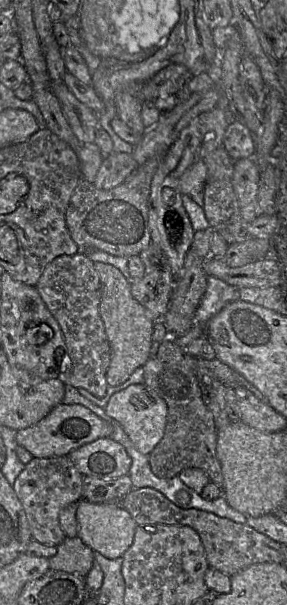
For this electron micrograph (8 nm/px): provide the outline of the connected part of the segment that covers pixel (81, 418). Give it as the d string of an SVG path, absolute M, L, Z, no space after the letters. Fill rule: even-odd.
M60 404L37 424L16 431L18 446L26 449L33 458L67 456L75 449L100 438L109 438L115 422L108 422L89 409L72 404Z

